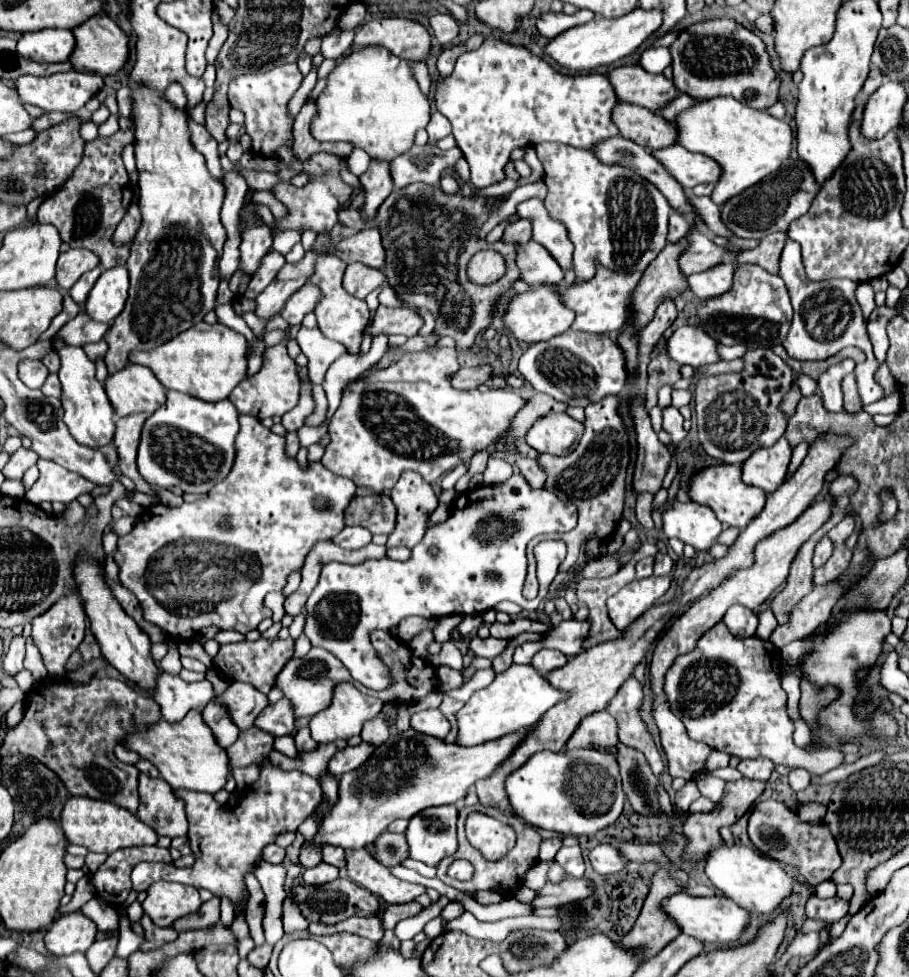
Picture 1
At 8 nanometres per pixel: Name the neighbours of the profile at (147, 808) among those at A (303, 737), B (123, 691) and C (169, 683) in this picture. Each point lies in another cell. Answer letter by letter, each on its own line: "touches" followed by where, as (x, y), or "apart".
A: apart
B: touches (138, 794)
C: apart

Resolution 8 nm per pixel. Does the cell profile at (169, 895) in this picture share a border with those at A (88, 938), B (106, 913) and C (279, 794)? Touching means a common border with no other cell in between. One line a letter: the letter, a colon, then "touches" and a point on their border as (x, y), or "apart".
A: apart
B: apart
C: touches (173, 881)

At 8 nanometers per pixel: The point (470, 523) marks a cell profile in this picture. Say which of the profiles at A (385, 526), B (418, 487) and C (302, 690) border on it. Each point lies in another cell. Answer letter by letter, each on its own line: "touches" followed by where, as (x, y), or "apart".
A: apart
B: touches (422, 538)
C: touches (339, 659)

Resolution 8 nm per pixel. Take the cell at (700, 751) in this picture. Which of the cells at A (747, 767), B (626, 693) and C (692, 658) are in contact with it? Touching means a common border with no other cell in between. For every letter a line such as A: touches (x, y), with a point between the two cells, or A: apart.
A: apart
B: touches (664, 761)
C: touches (685, 726)

